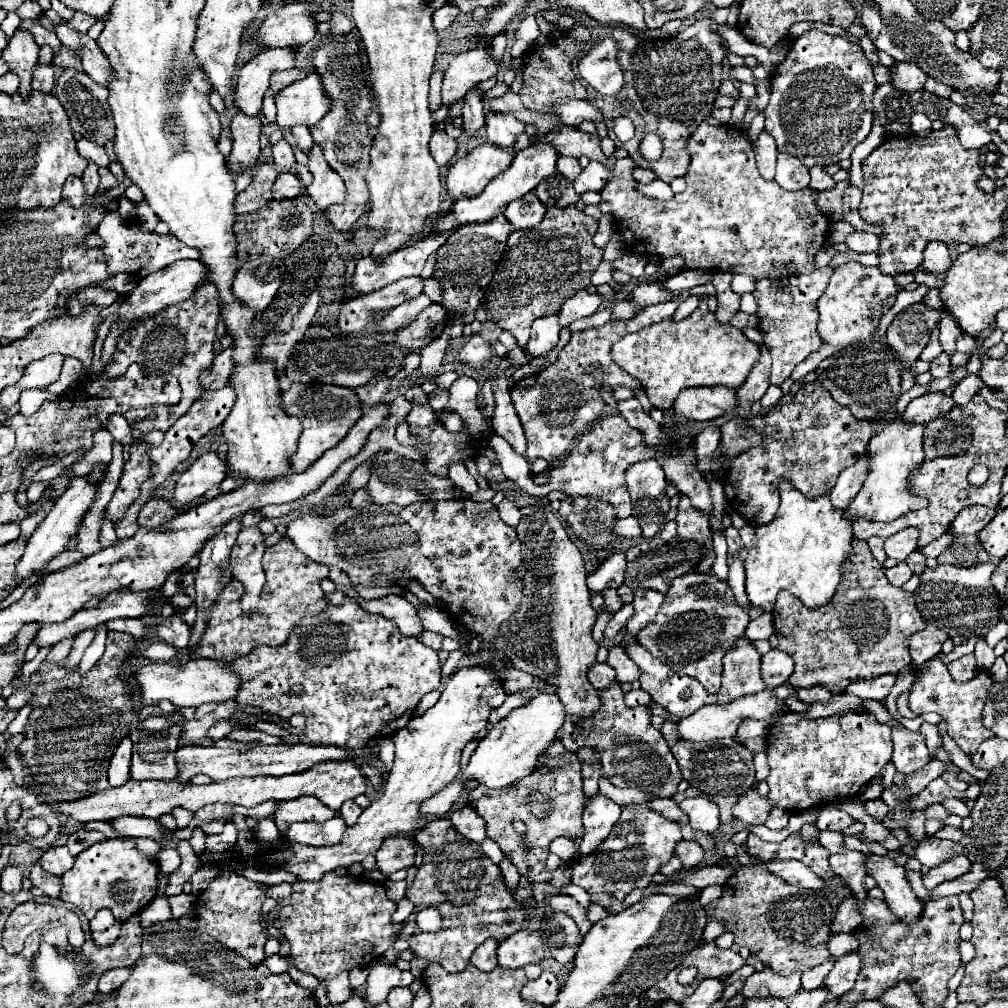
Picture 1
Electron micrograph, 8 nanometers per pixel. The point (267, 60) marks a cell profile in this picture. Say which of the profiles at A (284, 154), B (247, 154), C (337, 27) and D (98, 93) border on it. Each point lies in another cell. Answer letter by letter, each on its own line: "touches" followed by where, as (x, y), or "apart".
A: apart
B: touches (247, 114)
C: apart
D: apart

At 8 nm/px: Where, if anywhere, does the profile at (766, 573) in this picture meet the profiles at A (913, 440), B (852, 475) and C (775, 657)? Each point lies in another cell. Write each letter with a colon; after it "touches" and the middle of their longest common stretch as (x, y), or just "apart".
A: touches (846, 517)
B: touches (832, 503)
C: apart

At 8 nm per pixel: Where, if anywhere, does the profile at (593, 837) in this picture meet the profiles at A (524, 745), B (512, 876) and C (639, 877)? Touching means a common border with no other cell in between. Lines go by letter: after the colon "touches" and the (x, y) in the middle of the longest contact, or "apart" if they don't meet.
A: apart
B: apart
C: touches (605, 838)

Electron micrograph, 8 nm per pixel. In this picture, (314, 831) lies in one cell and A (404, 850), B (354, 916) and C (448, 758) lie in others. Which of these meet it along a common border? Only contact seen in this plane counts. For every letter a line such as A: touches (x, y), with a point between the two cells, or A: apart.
A: apart
B: apart
C: touches (326, 845)

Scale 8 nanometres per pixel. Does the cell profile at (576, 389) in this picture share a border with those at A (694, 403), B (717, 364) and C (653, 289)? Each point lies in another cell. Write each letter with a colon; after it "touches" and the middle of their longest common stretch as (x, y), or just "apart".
A: apart
B: touches (623, 338)
C: touches (659, 302)

